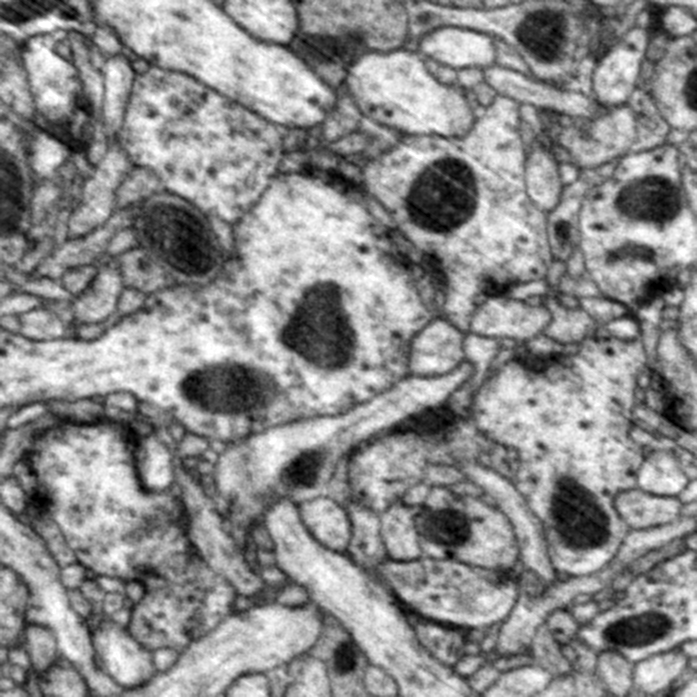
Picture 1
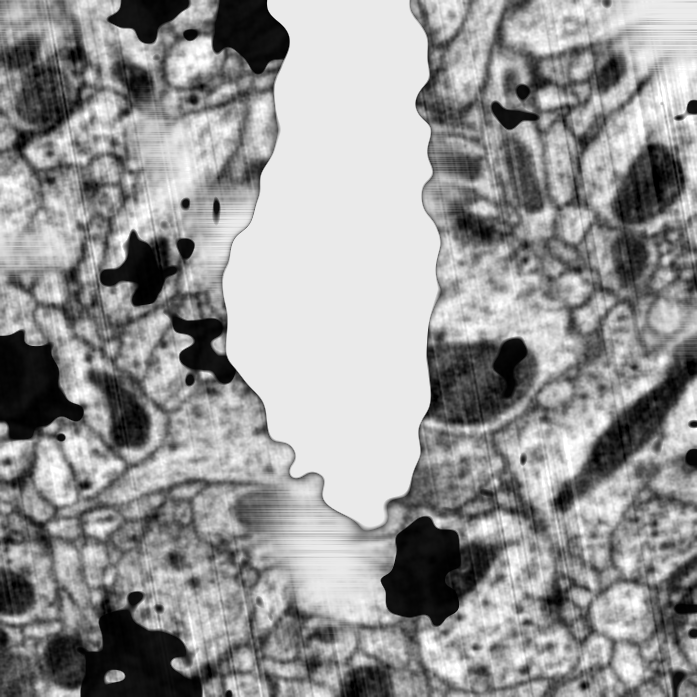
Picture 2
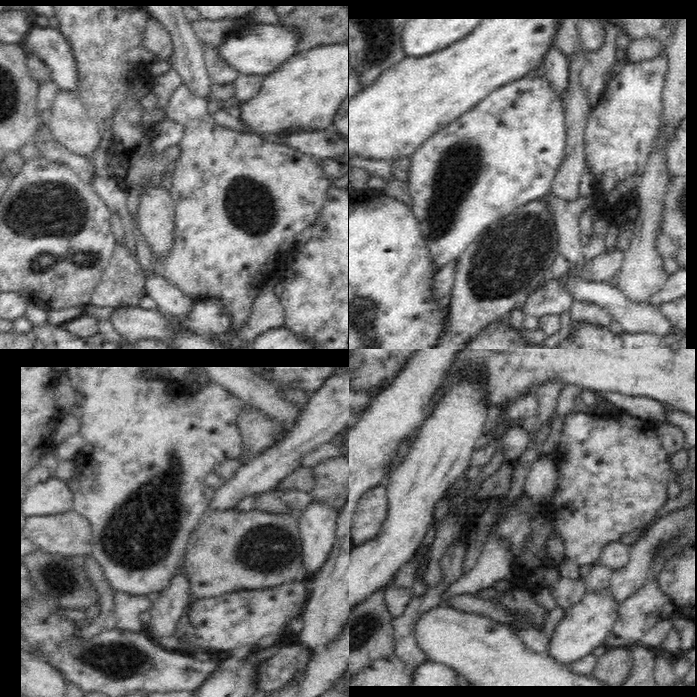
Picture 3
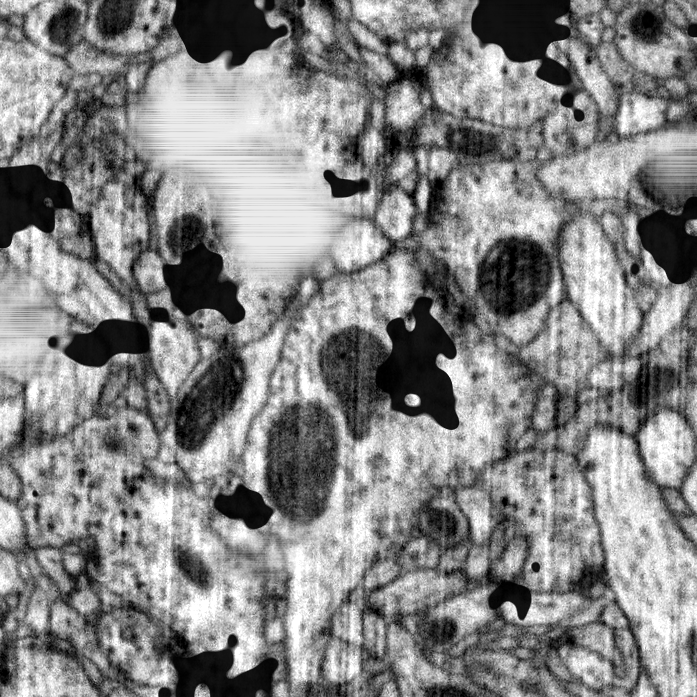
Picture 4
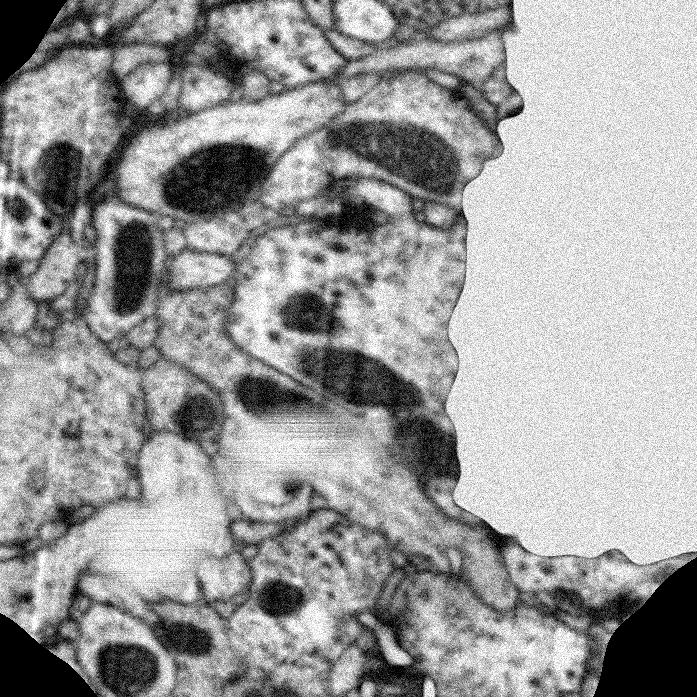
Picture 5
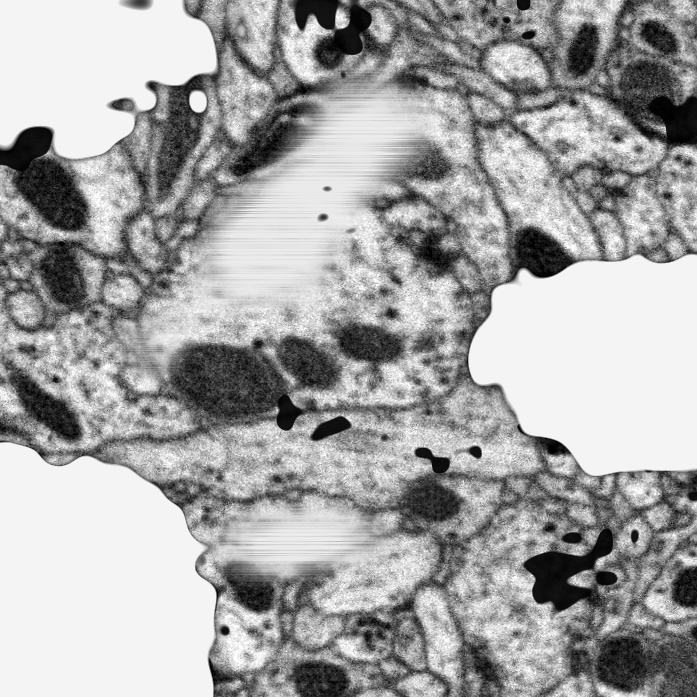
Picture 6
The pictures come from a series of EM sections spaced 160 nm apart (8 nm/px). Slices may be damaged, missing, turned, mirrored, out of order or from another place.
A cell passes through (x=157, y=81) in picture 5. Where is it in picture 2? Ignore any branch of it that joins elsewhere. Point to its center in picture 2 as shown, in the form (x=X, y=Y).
(x=50, y=289)

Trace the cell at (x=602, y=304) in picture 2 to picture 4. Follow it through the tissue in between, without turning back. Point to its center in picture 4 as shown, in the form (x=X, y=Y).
(x=373, y=623)

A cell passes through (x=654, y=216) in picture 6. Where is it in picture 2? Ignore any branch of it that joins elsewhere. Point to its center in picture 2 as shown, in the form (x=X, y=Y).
(x=56, y=239)

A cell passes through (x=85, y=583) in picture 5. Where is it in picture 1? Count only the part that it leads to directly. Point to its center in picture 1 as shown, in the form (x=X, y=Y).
(x=514, y=687)

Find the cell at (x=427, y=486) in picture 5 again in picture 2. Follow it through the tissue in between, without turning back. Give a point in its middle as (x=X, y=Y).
(x=488, y=619)

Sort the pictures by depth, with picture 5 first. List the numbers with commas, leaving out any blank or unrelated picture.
5, 6, 2, 4, 1, 3

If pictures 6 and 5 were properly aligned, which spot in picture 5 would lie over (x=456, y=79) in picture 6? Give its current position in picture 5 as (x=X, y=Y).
(x=418, y=67)

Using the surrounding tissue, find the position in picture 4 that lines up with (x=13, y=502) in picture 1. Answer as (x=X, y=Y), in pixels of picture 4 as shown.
(x=162, y=666)

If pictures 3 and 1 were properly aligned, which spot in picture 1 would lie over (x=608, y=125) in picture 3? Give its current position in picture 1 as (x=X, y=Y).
(x=77, y=107)

